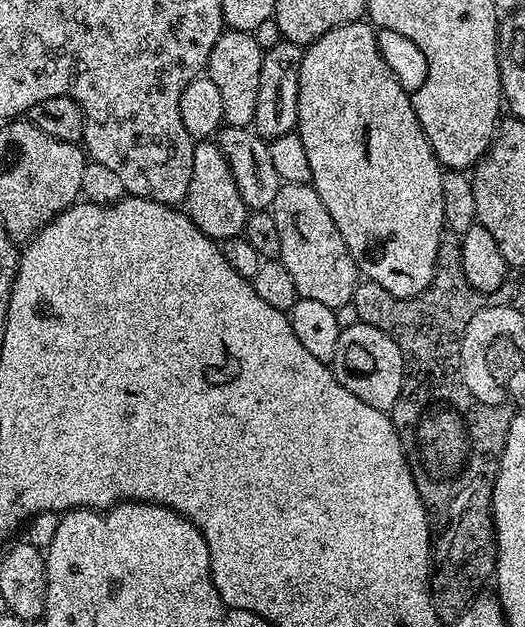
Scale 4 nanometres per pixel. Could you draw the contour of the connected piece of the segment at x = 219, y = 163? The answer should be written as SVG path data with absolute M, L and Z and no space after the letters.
M199 141L195 145L192 180L188 184L184 210L194 221L196 228L200 228L200 232L204 232L209 238L237 238L245 231L248 211L240 196L240 188L236 188L236 180L232 176L230 165L222 155L217 141Z

